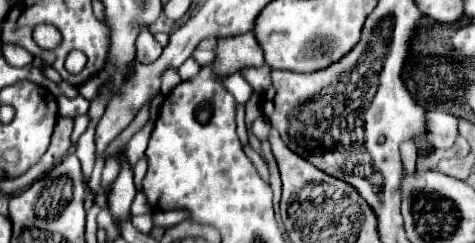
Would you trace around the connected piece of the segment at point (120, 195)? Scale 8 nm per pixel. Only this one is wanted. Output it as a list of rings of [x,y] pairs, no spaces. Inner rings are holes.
[[[121,157],[121,173],[111,183],[111,193],[109,193],[109,211],[111,211],[113,219],[131,217],[129,207],[131,207],[135,195],[137,195],[137,187],[133,183],[133,171],[127,165],[125,157]]]

